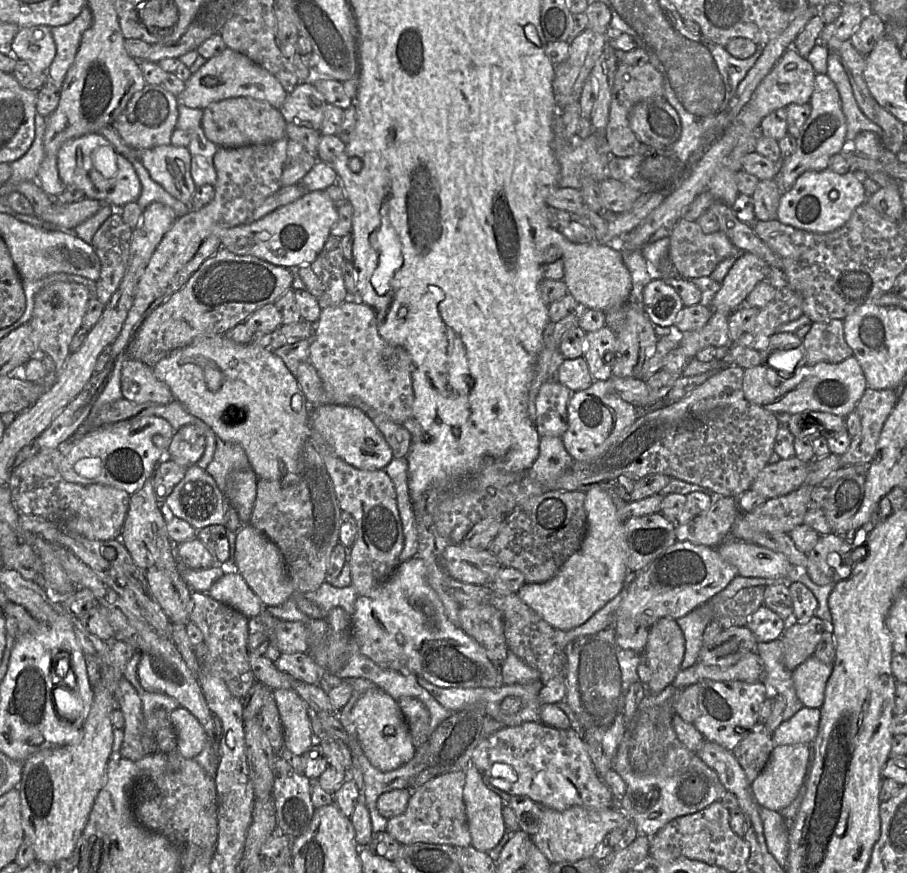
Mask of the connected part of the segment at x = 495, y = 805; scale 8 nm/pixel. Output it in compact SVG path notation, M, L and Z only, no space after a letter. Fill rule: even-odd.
M471 765L465 771L463 801L471 845L480 852L488 853L505 833L502 815L505 803L486 786L481 773Z

